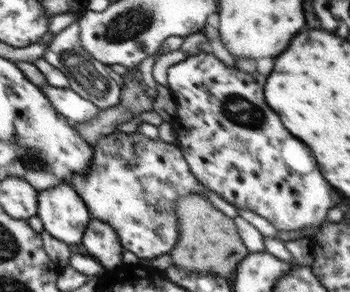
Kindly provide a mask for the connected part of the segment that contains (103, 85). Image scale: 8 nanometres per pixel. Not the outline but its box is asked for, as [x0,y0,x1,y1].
[43,22,122,109]

